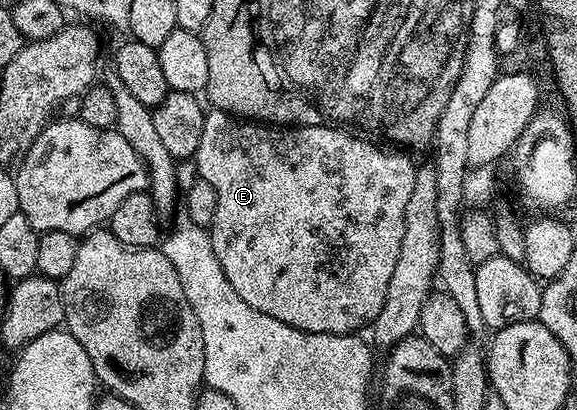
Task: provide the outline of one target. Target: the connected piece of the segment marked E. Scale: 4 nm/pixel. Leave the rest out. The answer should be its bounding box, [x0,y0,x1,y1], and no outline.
[193,108,417,333]

